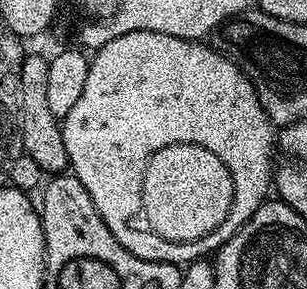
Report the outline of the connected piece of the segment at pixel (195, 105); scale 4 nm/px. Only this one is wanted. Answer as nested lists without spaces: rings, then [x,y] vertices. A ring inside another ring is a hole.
[[[146,30],[115,36],[115,40],[103,44],[103,48],[92,55],[87,80],[83,83],[83,96],[79,96],[75,108],[67,112],[61,122],[61,131],[71,173],[80,180],[83,188],[87,188],[103,224],[107,224],[111,236],[115,236],[115,240],[119,240],[119,244],[123,244],[131,256],[139,256],[143,260],[188,264],[208,255],[205,254],[208,250],[209,253],[216,252],[271,194],[275,173],[275,127],[269,121],[263,104],[259,104],[259,96],[247,76],[243,76],[241,69],[221,51],[201,40]],[[180,142],[199,144],[199,148],[215,152],[215,156],[223,160],[227,172],[231,172],[233,181],[233,203],[227,220],[223,220],[217,230],[210,232],[209,237],[194,242],[163,240],[163,236],[154,230],[140,225],[137,227],[133,223],[133,217],[141,214],[141,189],[146,162],[159,148]]]

